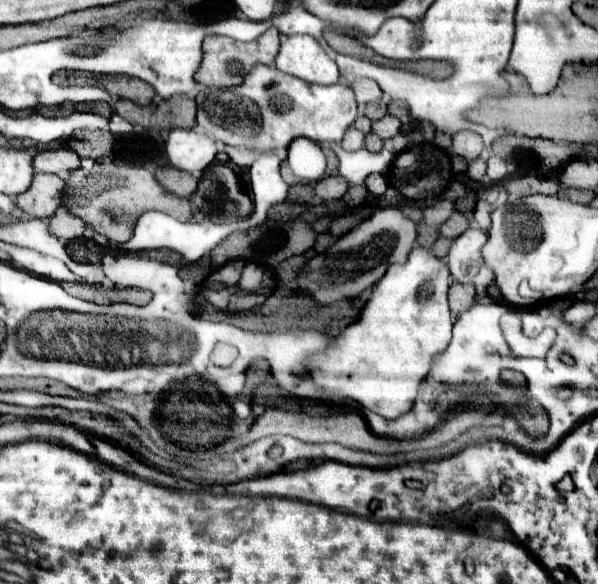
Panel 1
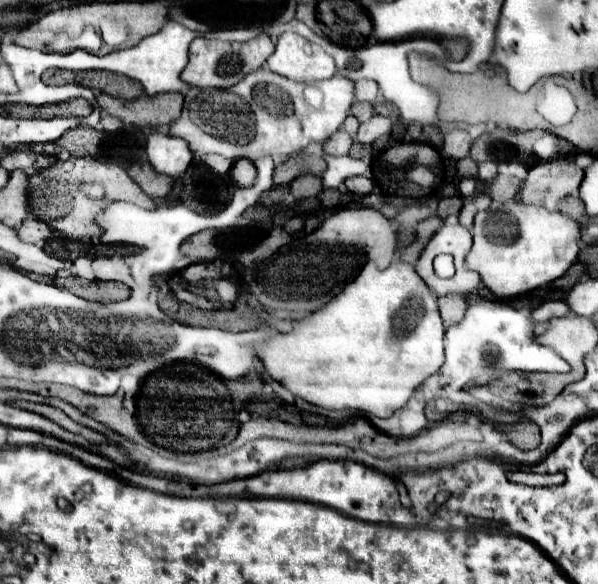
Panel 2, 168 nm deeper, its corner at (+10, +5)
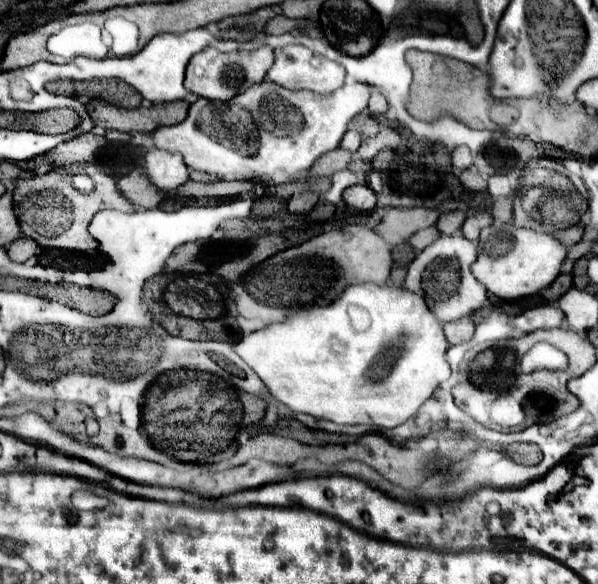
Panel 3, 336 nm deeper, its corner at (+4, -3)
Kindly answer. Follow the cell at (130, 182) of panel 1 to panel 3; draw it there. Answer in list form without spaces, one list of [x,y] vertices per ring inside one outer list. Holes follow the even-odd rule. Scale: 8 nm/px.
[[[69,164],[69,166],[55,166],[43,176],[33,176],[27,180],[17,180],[15,190],[13,190],[13,210],[21,226],[21,236],[35,240],[43,248],[61,248],[61,250],[77,250],[77,252],[87,252],[97,248],[97,240],[89,236],[87,228],[91,218],[105,208],[115,208],[115,210],[127,210],[133,212],[135,206],[127,202],[127,198],[117,190],[115,180],[107,176],[105,172],[97,170],[95,164]]]

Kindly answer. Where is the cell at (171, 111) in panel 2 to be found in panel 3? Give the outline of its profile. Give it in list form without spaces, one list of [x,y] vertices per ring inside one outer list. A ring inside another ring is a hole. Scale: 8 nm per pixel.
[[[91,100],[87,104],[87,112],[93,116],[95,126],[105,130],[119,130],[119,132],[153,132],[159,126],[179,124],[189,110],[189,102],[167,102],[149,108],[117,108],[103,100]]]

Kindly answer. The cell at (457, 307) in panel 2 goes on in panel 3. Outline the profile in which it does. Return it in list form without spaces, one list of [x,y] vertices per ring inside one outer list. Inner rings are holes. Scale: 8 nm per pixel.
[[[461,318],[461,320],[445,324],[443,330],[445,330],[445,338],[449,344],[461,344],[461,342],[467,342],[473,338],[475,324],[471,318]]]

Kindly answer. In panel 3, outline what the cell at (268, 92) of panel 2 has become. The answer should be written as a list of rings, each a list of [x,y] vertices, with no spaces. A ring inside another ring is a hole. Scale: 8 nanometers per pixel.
[[[265,80],[257,86],[251,86],[245,94],[239,94],[239,96],[247,96],[243,98],[243,102],[259,102],[259,106],[265,96],[281,96],[281,104],[295,104],[295,128],[287,136],[277,136],[265,130],[263,126],[257,126],[259,144],[253,152],[241,152],[239,148],[227,148],[227,140],[225,140],[225,148],[221,148],[219,156],[217,156],[217,146],[215,146],[215,158],[213,158],[213,136],[205,134],[201,126],[197,126],[197,118],[195,118],[195,122],[191,122],[191,128],[187,128],[185,124],[185,132],[181,132],[181,124],[161,126],[153,130],[149,134],[153,140],[153,146],[159,150],[167,150],[167,152],[179,152],[191,170],[215,174],[221,180],[251,180],[251,178],[265,178],[265,176],[273,178],[277,174],[295,176],[299,172],[309,170],[319,156],[339,146],[343,134],[347,132],[351,118],[361,114],[367,108],[371,88],[367,84],[357,82],[357,84],[345,84],[343,88],[339,88],[337,92],[329,96],[319,96],[307,90],[303,92],[285,90]],[[183,144],[185,144],[185,150],[183,150]]]

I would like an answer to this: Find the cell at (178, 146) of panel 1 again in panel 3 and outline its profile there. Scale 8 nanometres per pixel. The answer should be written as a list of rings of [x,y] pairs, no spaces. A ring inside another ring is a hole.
[[[157,148],[147,150],[145,170],[151,184],[163,192],[171,192],[189,180],[189,168],[185,166],[181,154],[163,152]]]

